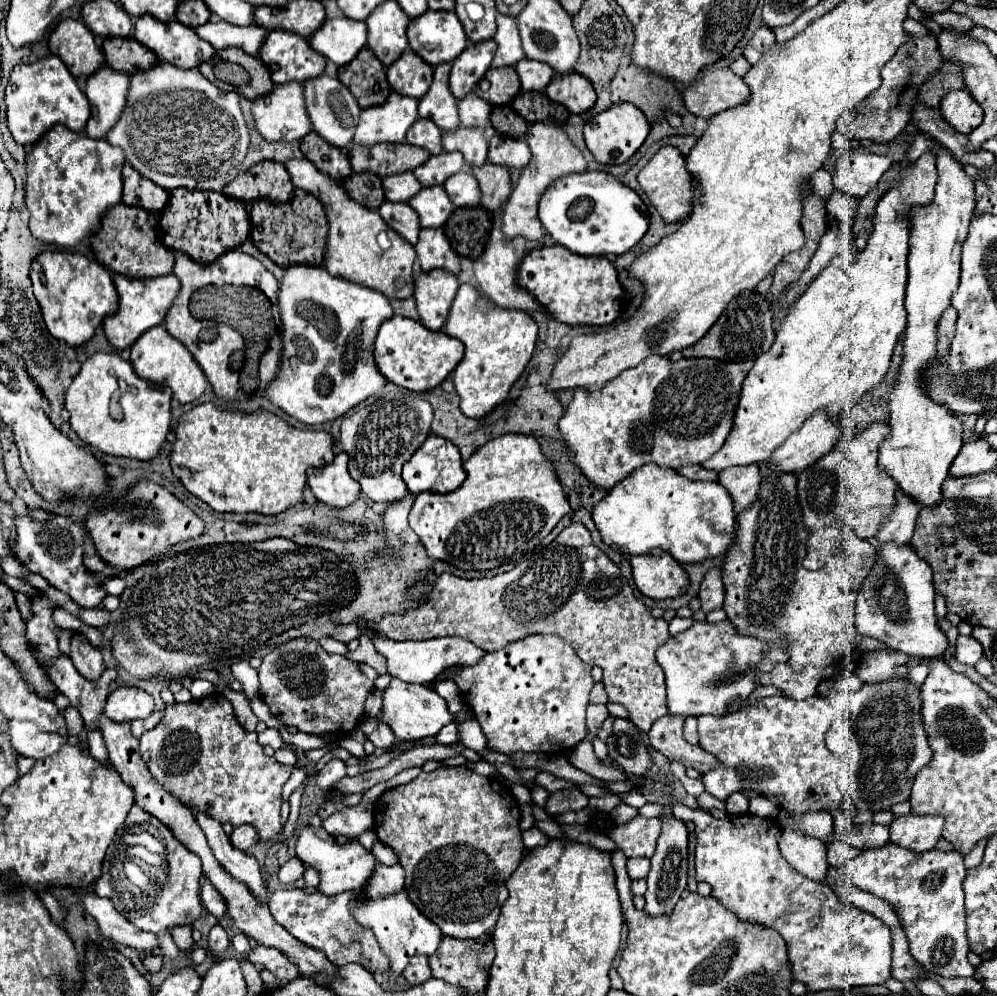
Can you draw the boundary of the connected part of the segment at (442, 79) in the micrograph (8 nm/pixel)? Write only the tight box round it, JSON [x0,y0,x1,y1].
[419,63,459,131]

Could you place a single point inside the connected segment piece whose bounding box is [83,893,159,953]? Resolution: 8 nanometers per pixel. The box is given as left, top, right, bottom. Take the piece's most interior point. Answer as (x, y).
(115, 927)

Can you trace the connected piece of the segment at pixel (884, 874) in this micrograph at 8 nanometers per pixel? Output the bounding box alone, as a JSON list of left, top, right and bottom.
[841,843,975,979]

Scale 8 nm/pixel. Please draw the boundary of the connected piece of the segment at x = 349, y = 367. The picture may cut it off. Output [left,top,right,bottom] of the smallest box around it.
[265,265,393,425]

